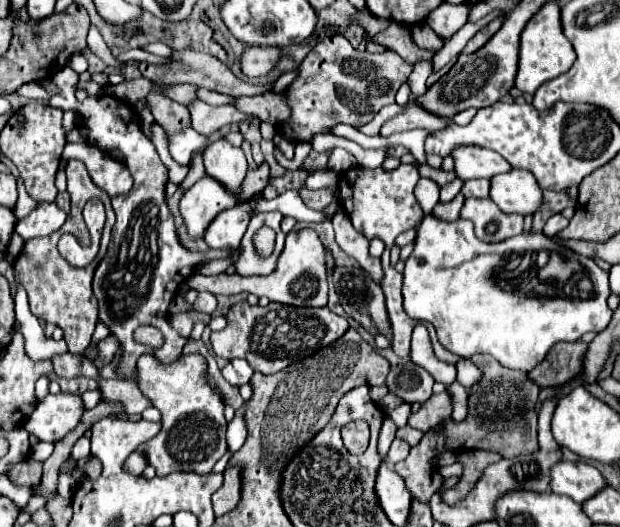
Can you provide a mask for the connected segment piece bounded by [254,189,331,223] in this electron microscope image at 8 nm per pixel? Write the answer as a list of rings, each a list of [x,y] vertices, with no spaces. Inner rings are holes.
[[[296,189],[286,191],[282,195],[278,195],[276,199],[258,199],[254,203],[256,211],[280,211],[284,213],[284,217],[294,217],[298,221],[308,221],[308,223],[322,223],[322,221],[330,221],[323,211],[315,211],[309,209],[300,201],[300,195]]]

